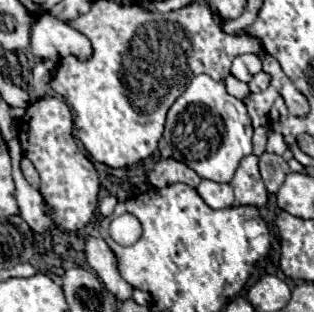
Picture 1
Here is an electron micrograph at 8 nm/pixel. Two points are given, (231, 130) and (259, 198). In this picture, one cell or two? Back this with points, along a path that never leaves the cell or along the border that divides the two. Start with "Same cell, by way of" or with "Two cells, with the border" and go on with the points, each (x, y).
Two cells, with the border (230, 183), (235, 175), (235, 170), (239, 167), (239, 162), (252, 153)

